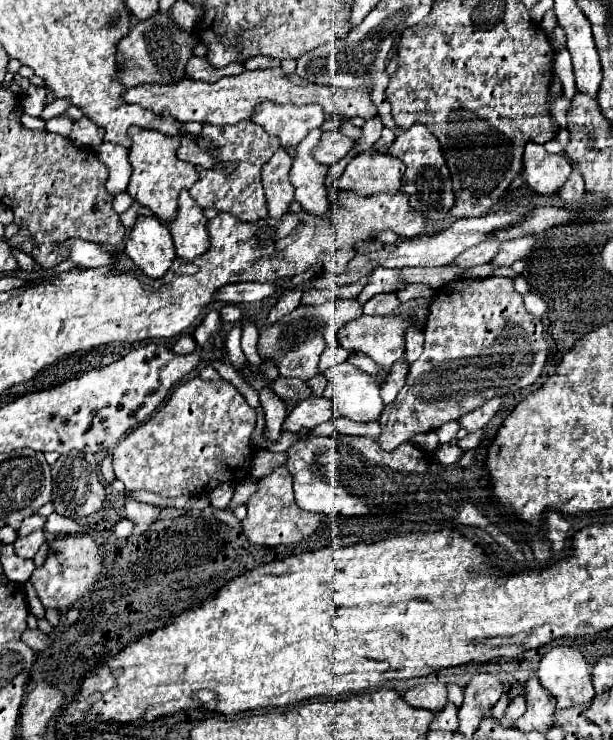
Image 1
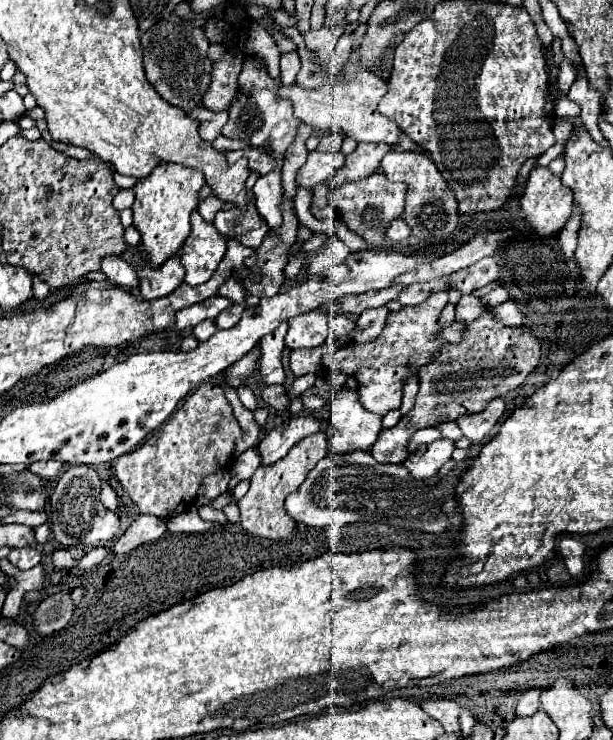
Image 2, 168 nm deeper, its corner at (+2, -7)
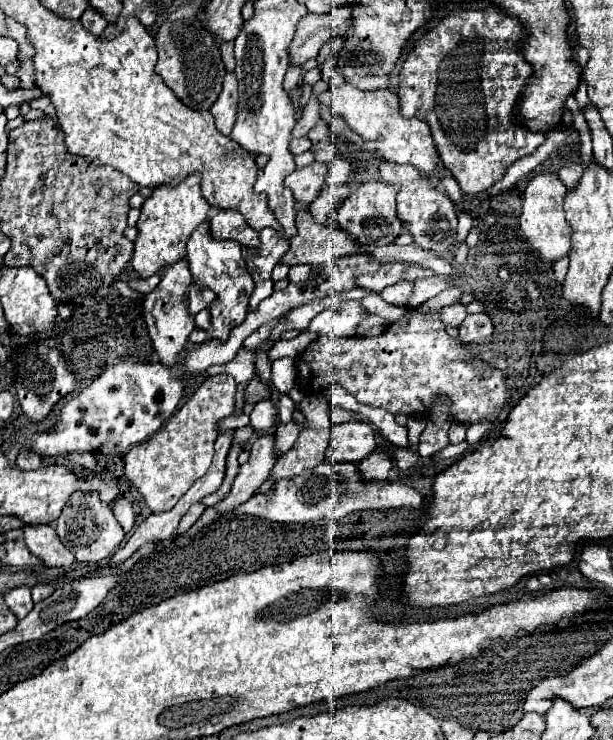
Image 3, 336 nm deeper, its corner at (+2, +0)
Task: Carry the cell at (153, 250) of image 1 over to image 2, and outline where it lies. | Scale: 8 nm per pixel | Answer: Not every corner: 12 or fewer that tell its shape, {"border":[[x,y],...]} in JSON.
{"border":[[179,255],[137,271],[139,291],[157,299],[175,291],[185,277]]}

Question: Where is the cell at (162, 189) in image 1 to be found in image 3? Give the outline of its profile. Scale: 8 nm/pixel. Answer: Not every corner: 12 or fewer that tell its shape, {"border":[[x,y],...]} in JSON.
{"border":[[199,176],[143,202],[131,266],[149,278],[185,258],[207,220]]}

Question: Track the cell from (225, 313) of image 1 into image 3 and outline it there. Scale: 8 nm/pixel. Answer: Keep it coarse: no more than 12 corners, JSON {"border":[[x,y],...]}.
{"border":[[209,224],[187,242],[193,282],[211,288],[211,338],[245,320],[253,278],[233,240]]}

